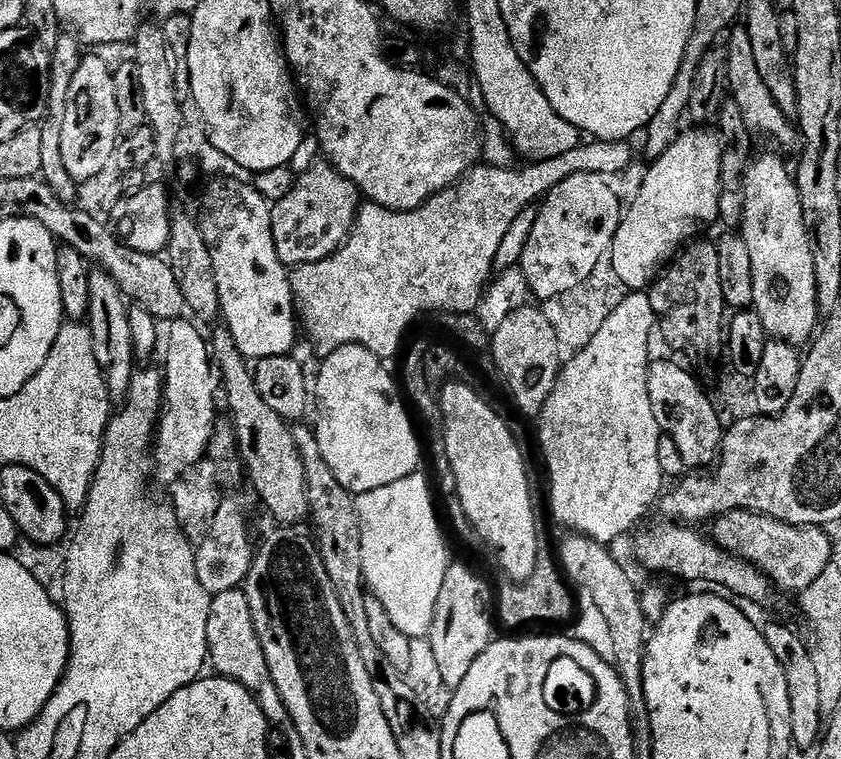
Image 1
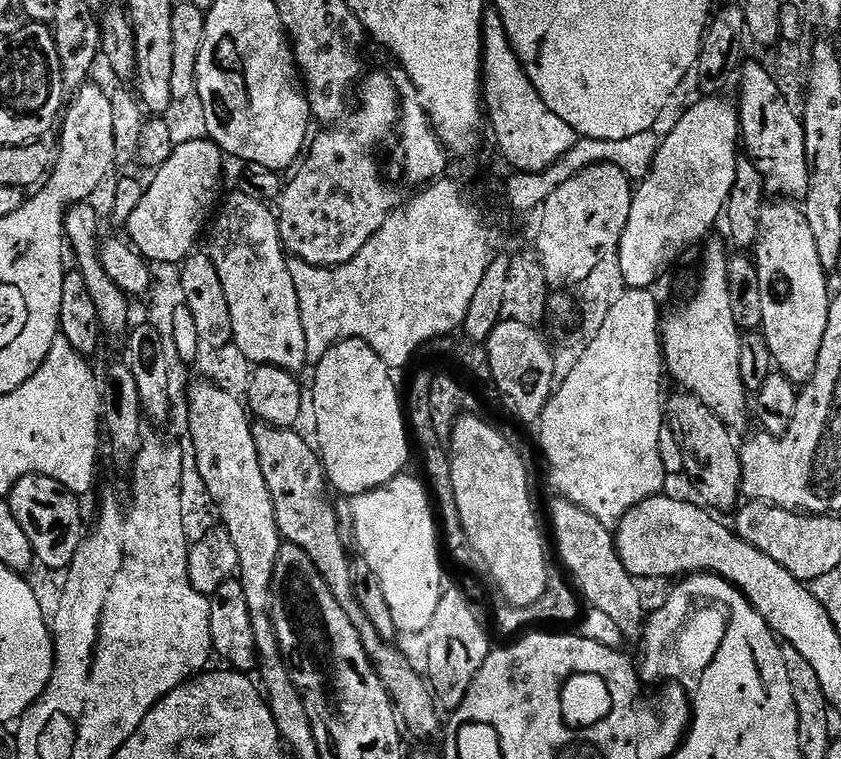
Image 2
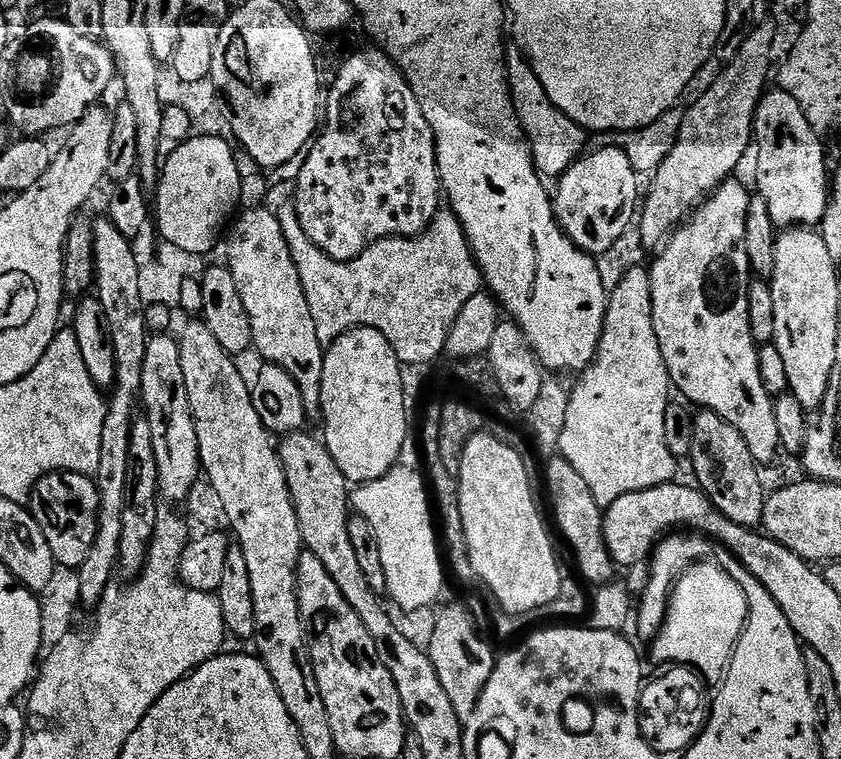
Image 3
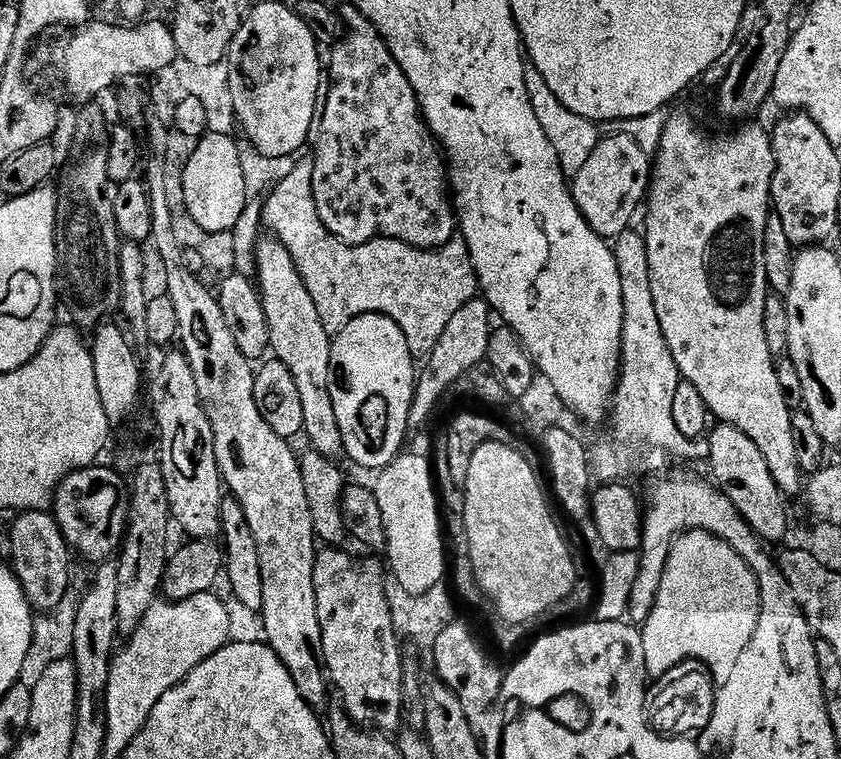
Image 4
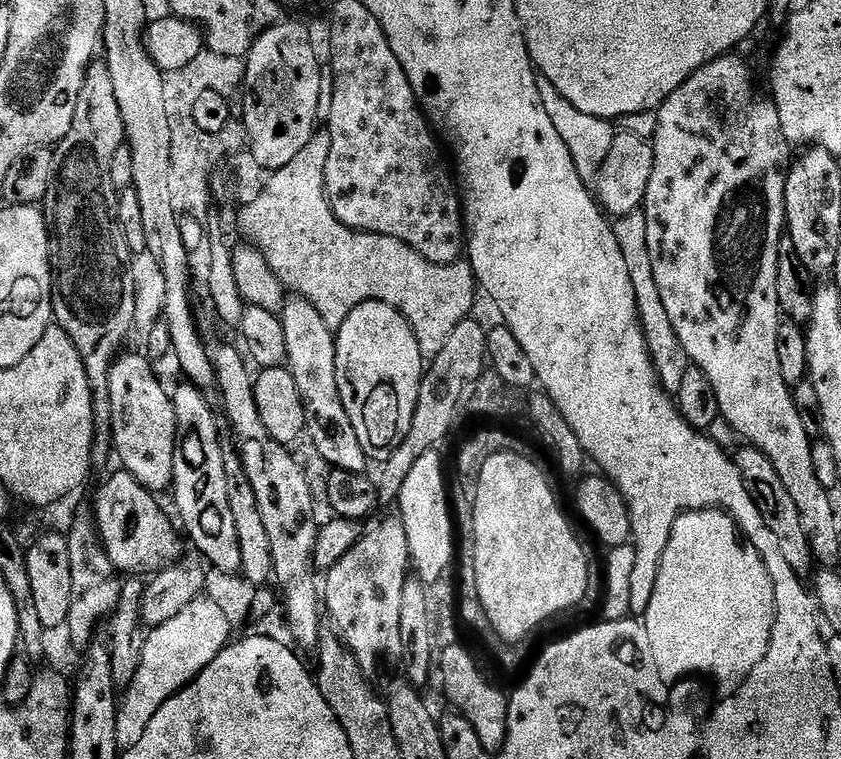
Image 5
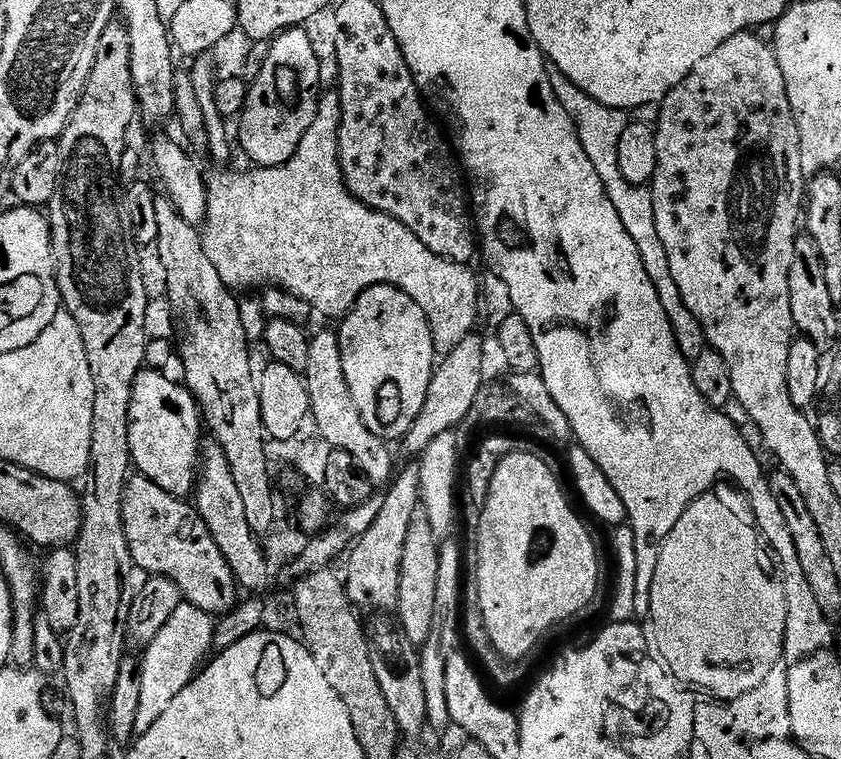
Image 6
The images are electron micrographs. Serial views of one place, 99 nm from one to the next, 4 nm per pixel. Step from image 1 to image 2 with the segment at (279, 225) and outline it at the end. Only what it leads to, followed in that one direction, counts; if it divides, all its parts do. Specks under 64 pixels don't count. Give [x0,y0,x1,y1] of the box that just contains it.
[278,72,402,268]

